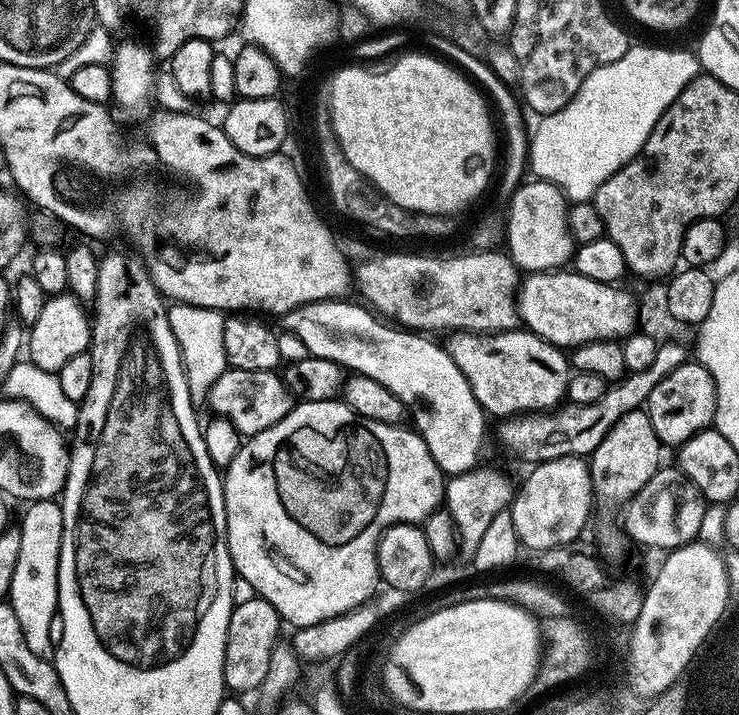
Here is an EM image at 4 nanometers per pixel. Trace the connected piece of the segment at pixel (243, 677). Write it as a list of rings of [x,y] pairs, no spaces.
[[[255,598],[250,602],[235,605],[230,614],[230,626],[226,634],[226,654],[224,655],[224,687],[229,693],[256,692],[270,670],[270,654],[281,639],[280,615],[270,606],[270,602]]]

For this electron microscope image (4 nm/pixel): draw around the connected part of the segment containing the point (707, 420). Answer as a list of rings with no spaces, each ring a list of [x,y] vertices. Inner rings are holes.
[[[689,362],[678,366],[674,374],[666,374],[666,378],[662,378],[658,386],[654,386],[646,411],[654,426],[654,434],[659,438],[661,445],[684,444],[690,438],[694,438],[694,434],[713,427],[715,380],[699,362]]]

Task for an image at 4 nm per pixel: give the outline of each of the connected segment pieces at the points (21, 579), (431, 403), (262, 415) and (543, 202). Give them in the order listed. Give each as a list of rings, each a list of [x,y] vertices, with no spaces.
[[[34,500],[25,508],[28,509],[24,517],[18,521],[22,543],[18,549],[18,562],[14,562],[14,578],[10,582],[6,600],[11,604],[14,614],[18,614],[18,626],[22,626],[22,638],[26,638],[26,646],[30,646],[38,658],[52,660],[54,625],[60,607],[58,562],[62,546],[62,510],[56,500]]]
[[[333,298],[331,300],[319,300],[314,303],[306,303],[300,307],[296,307],[294,310],[287,312],[283,315],[282,320],[284,320],[283,329],[288,332],[298,334],[298,338],[305,343],[309,355],[314,357],[326,358],[328,361],[333,361],[340,367],[350,371],[354,374],[359,374],[364,377],[372,378],[376,382],[381,382],[382,386],[386,387],[392,394],[399,398],[405,405],[405,407],[412,408],[412,406],[417,406],[416,409],[411,409],[410,418],[412,416],[414,422],[412,422],[415,431],[417,431],[423,441],[426,442],[427,449],[430,450],[431,457],[434,458],[435,462],[438,464],[439,468],[445,472],[445,475],[453,476],[460,473],[468,472],[474,470],[479,465],[480,454],[484,448],[486,442],[486,422],[488,422],[488,416],[484,408],[478,402],[477,398],[474,397],[473,388],[470,386],[468,381],[466,381],[466,376],[462,374],[461,370],[458,369],[457,363],[454,362],[451,355],[449,355],[447,349],[436,343],[432,342],[431,337],[421,333],[415,333],[411,330],[402,329],[398,326],[392,325],[383,319],[380,319],[371,309],[368,309],[365,305],[361,303],[352,304],[346,302],[340,298]]]
[[[228,367],[214,382],[208,394],[207,407],[213,408],[215,415],[222,420],[228,420],[241,437],[247,438],[274,426],[294,407],[294,397],[284,385],[283,379],[275,371],[259,372],[258,370],[242,370]]]
[[[529,179],[510,198],[506,215],[506,252],[517,269],[525,273],[560,270],[573,259],[574,245],[568,229],[569,201],[563,192],[545,180]]]

